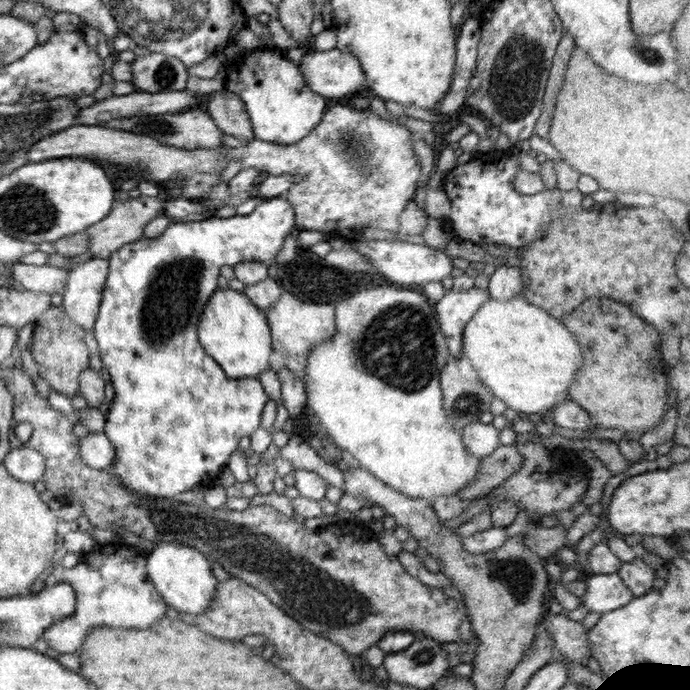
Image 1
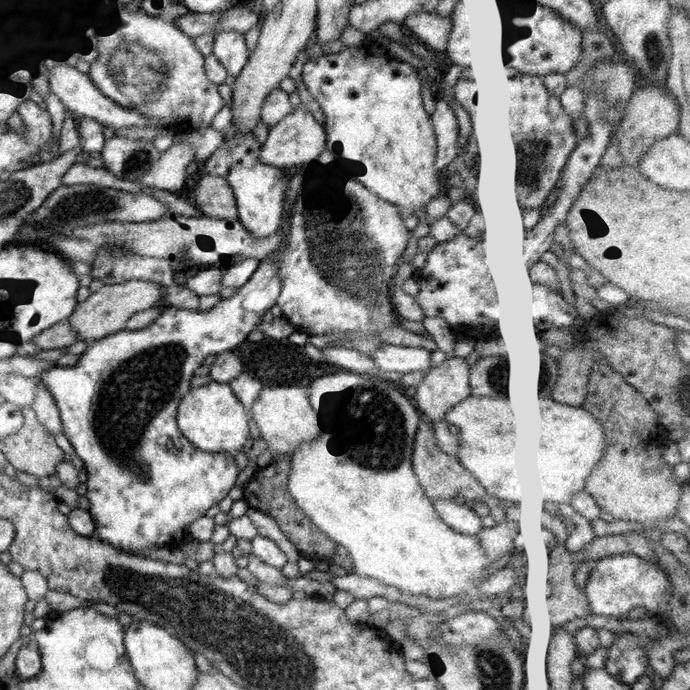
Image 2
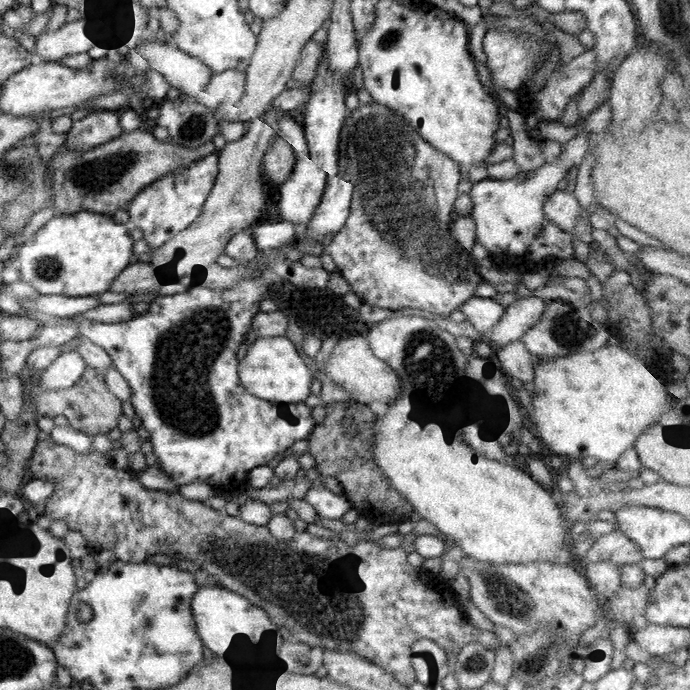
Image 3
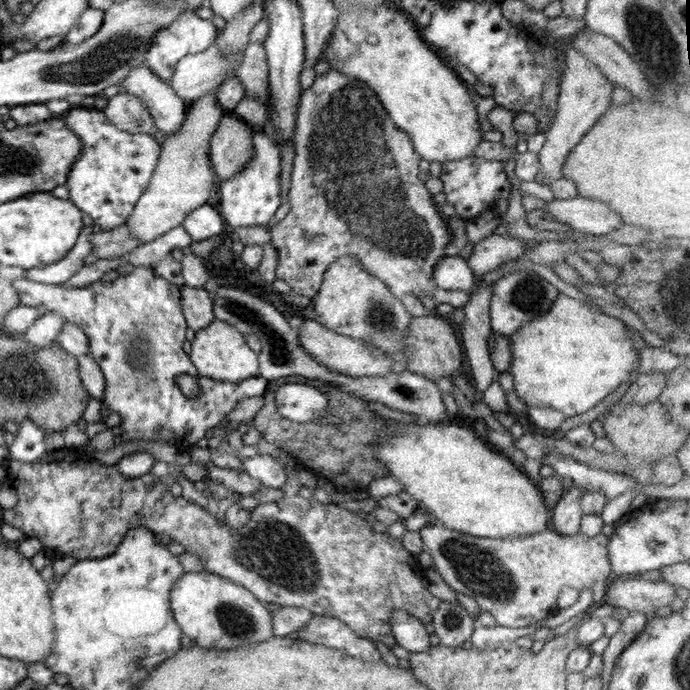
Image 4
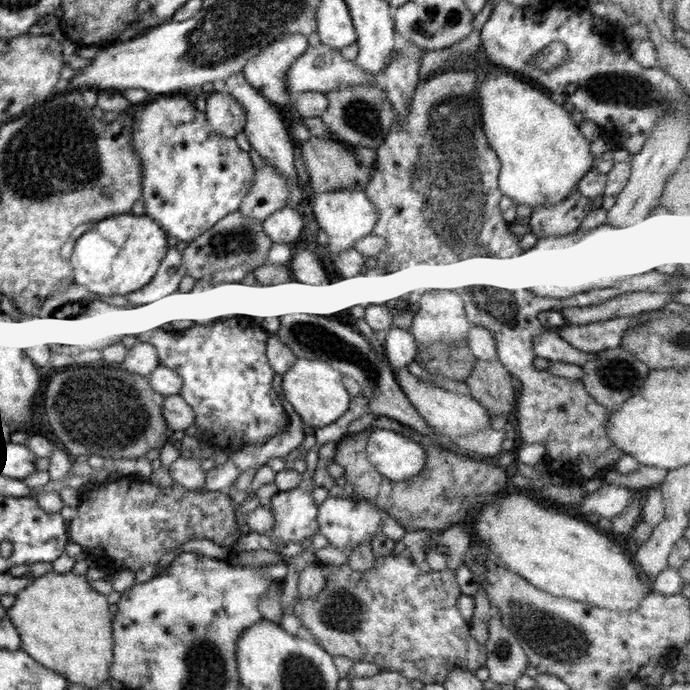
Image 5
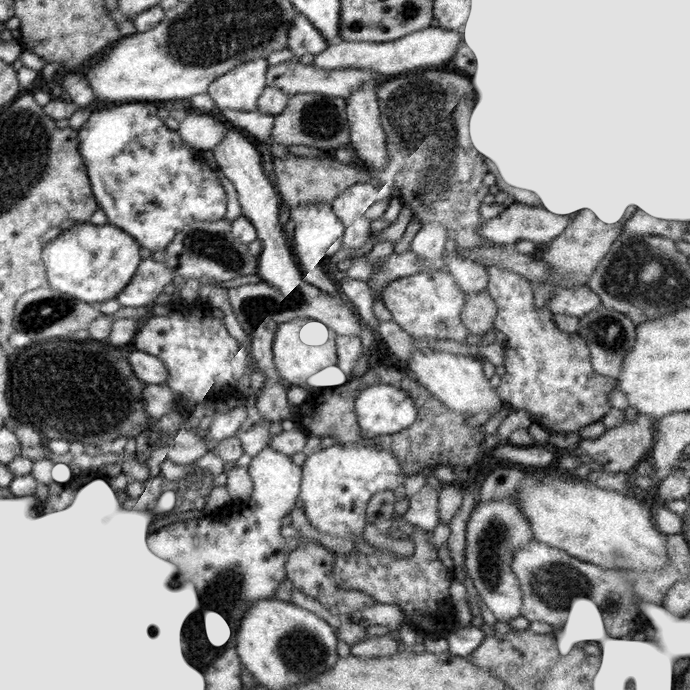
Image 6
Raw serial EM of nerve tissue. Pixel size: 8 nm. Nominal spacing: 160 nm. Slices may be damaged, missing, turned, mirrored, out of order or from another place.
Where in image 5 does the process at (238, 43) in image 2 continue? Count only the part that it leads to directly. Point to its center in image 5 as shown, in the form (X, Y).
(336, 29)

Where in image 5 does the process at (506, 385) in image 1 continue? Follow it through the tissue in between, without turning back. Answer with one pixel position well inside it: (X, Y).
(683, 415)

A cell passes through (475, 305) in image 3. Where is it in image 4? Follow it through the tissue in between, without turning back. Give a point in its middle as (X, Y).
(455, 273)

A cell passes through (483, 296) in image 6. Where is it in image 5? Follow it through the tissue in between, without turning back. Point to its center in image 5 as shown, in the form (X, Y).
(490, 383)

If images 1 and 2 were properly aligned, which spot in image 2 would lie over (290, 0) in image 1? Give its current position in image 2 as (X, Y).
(265, 72)

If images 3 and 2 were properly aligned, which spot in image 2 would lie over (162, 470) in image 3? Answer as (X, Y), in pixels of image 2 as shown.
(108, 516)

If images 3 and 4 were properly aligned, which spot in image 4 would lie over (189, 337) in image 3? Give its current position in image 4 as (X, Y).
(139, 315)

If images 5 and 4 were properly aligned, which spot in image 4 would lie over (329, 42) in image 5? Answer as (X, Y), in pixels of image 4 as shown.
(236, 28)

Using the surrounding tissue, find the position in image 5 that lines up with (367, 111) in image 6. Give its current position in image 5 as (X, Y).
(406, 114)

